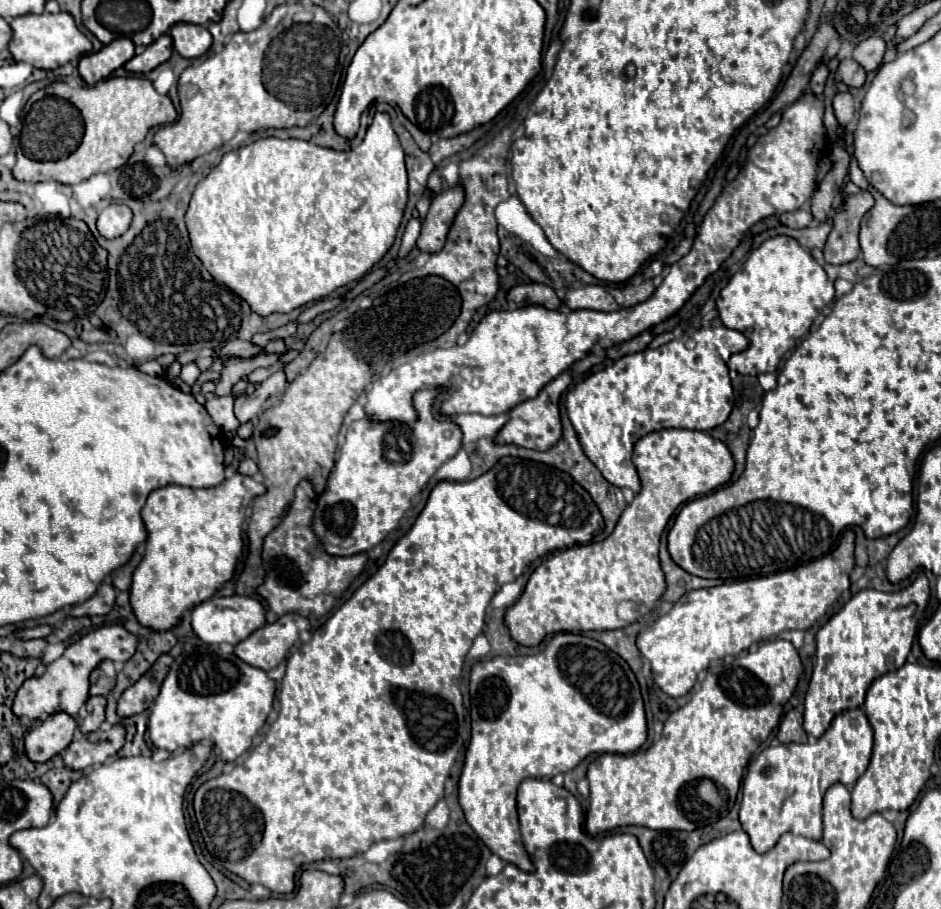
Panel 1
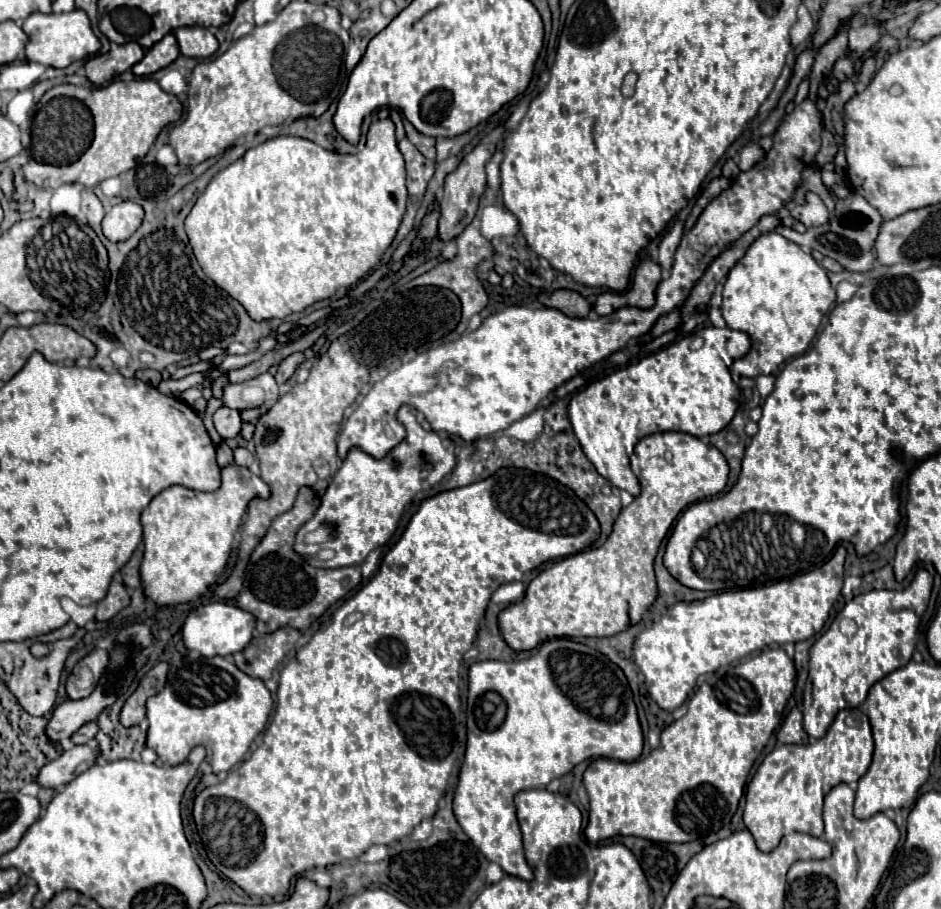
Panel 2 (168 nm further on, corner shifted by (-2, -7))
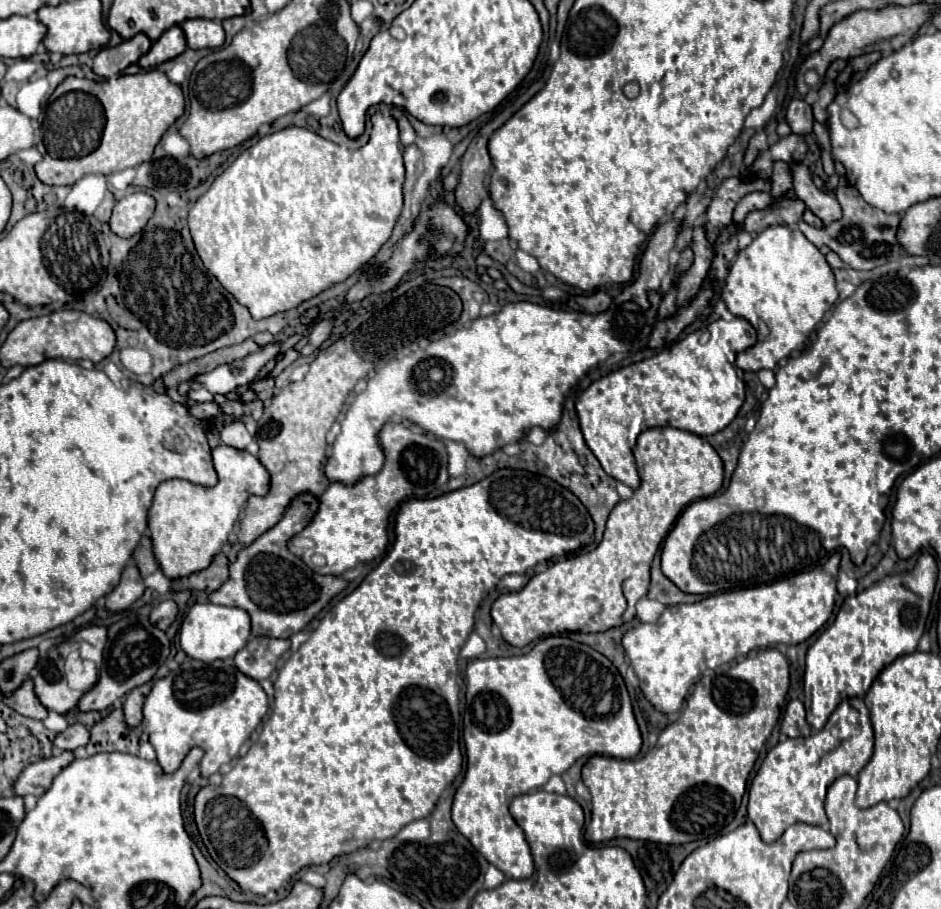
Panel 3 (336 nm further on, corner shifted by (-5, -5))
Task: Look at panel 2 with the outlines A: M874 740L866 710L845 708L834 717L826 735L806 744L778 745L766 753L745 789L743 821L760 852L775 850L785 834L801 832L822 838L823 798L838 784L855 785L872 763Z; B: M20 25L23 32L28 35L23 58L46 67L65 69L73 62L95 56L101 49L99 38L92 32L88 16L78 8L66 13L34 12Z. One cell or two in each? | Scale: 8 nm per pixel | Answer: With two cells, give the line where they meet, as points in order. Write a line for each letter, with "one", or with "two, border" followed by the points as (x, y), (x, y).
A: one
B: one

